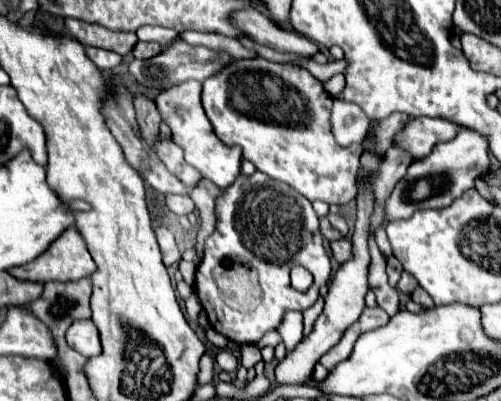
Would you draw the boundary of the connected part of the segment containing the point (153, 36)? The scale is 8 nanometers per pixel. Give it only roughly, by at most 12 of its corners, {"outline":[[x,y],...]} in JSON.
{"outline":[[139,27],[139,41],[169,45],[179,37],[163,27]]}

